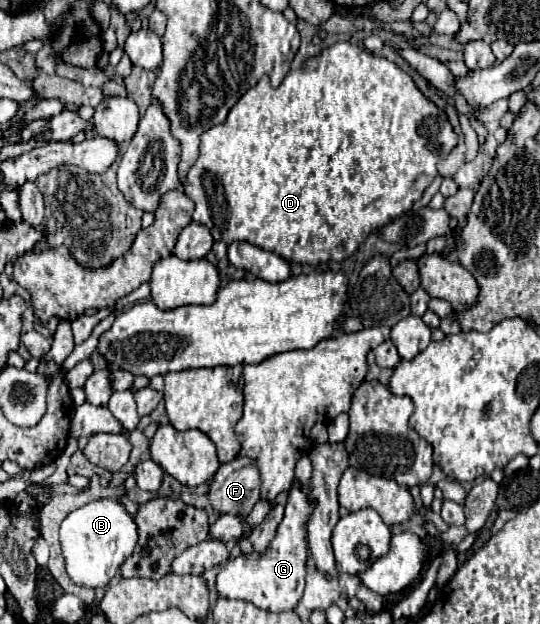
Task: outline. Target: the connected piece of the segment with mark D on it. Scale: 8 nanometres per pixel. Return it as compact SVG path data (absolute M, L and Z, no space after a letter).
M335 43L323 49L319 55L307 59L301 65L301 69L291 71L275 89L269 85L269 77L261 77L261 81L235 103L225 123L201 135L201 145L199 145L201 153L193 169L189 169L187 173L185 195L189 195L195 203L193 221L207 225L211 229L213 239L223 239L227 245L229 241L247 241L265 251L277 253L289 263L297 261L303 265L319 265L331 259L343 261L357 251L357 247L367 239L369 233L381 229L395 217L407 213L413 207L413 203L423 197L429 183L437 177L437 163L451 153L457 141L459 137L453 131L453 125L449 123L445 111L439 109L417 89L409 73L399 69L393 61L387 61L385 57L375 57L373 53L369 53L359 45Z

